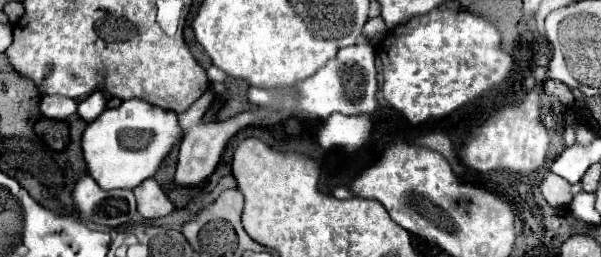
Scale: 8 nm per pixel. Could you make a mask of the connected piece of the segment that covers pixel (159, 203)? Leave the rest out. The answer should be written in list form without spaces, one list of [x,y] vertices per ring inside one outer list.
[[[154,178],[142,182],[140,188],[134,188],[134,194],[138,200],[138,212],[144,218],[162,218],[174,210],[174,204],[168,200]]]

